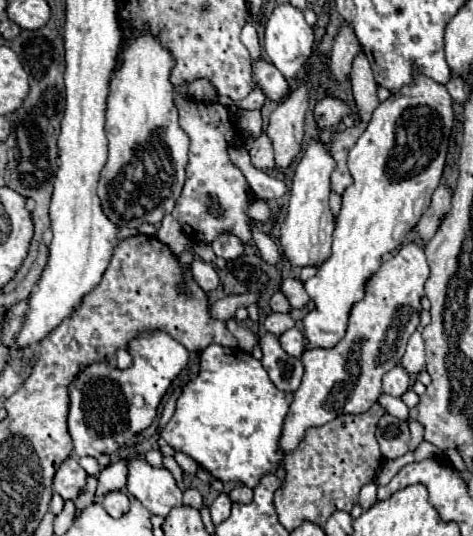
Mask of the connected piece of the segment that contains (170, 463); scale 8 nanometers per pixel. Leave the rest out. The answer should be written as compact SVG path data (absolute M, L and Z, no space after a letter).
M173 457L163 458L163 465L172 473L179 489L182 492L184 492L186 489L186 486L184 485L184 482L183 482L183 471L180 468L180 466L177 464L175 459Z

